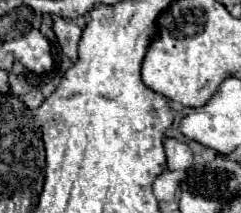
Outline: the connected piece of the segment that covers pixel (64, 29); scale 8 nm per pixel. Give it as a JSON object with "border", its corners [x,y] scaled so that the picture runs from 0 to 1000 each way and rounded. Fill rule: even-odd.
{"border":[[[220,80],[228,117],[220,117],[220,146],[237,164],[237,192],[245,192],[245,221],[253,239],[295,268],[295,286],[320,286],[320,202],[336,183],[336,127],[320,127],[311,108],[286,108],[253,80]]]}

